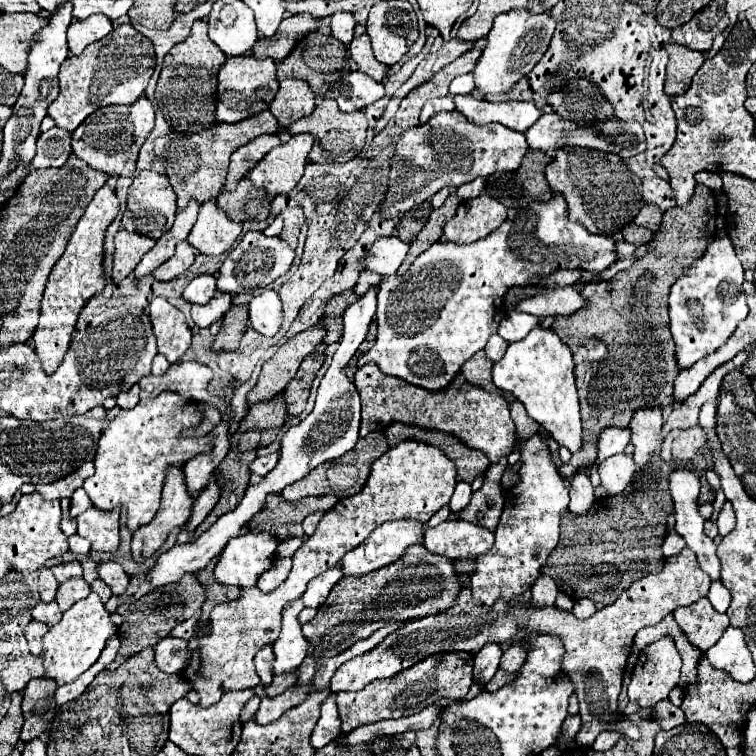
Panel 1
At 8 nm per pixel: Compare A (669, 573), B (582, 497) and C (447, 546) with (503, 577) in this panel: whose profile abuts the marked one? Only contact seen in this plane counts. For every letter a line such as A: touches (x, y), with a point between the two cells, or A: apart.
A: touches (497, 599)
B: touches (568, 499)
C: touches (493, 542)

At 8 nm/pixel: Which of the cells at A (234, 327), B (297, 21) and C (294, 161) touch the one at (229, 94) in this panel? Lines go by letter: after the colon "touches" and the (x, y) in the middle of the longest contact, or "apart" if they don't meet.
A: apart
B: touches (262, 58)
C: apart

